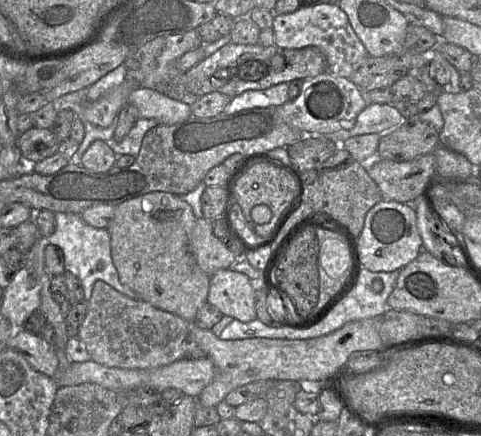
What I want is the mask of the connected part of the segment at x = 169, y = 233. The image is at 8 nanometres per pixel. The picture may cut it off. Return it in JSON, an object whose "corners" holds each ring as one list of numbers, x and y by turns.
{"corners":[[155,191,126,200,115,209,108,227,111,256,120,281,154,307,173,313,192,324,198,309,207,302,210,277,198,266,189,248,195,216,191,206,178,195]]}

